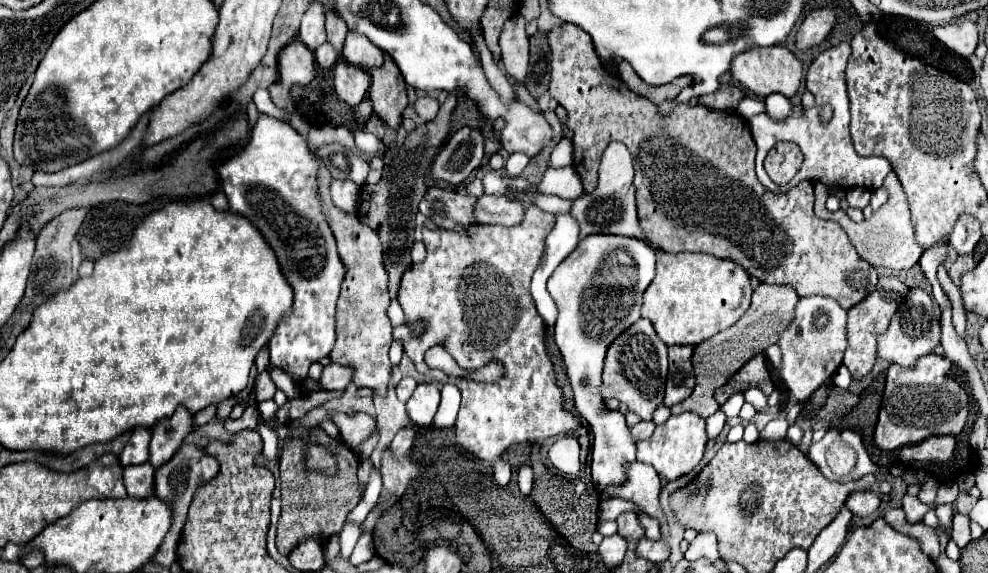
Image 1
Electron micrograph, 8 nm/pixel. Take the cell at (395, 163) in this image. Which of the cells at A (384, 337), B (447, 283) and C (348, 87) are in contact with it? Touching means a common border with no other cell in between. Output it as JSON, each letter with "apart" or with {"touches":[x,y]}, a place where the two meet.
{"A":{"touches":[382,251]},"B":{"touches":[401,280]},"C":"apart"}

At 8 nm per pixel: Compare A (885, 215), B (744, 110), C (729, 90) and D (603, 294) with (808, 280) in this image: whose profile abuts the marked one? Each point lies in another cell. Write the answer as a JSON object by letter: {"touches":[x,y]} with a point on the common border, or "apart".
{"A":{"touches":[843,230]},"B":{"touches":[740,115]},"C":{"touches":[715,109]},"D":{"touches":[651,245]}}

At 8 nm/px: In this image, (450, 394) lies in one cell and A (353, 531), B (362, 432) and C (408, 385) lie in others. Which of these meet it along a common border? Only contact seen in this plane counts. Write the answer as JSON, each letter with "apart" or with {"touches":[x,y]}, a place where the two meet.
{"A":"apart","B":"apart","C":"apart"}

